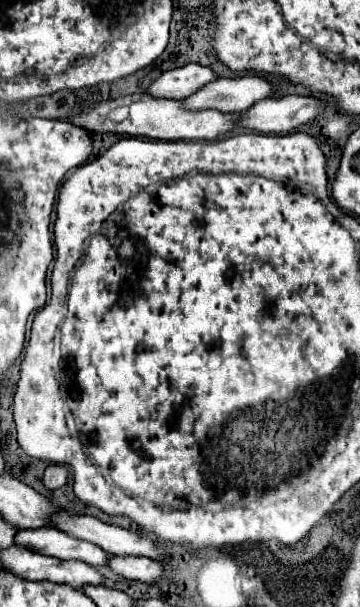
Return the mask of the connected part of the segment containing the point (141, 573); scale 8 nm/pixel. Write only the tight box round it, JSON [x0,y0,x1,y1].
[106,554,164,582]

